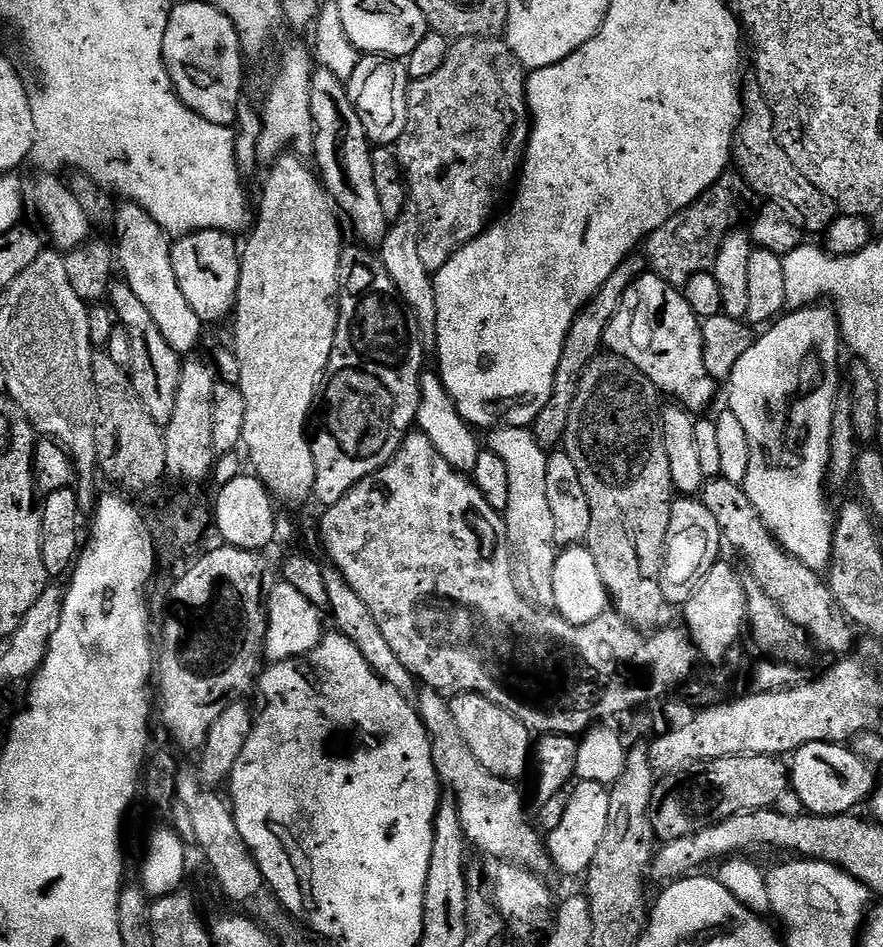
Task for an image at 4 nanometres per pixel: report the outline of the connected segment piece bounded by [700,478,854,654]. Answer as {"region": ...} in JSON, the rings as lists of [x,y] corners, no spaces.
{"region":[[[723,478],[705,479],[700,499],[706,506],[706,510],[710,510],[710,514],[714,514],[714,518],[720,527],[721,537],[732,548],[740,551],[740,556],[744,559],[744,564],[748,567],[748,572],[753,576],[753,580],[757,587],[775,602],[782,610],[782,614],[786,614],[786,618],[790,618],[790,622],[797,624],[803,632],[808,633],[808,639],[813,645],[816,644],[824,652],[840,652],[836,654],[847,654],[854,647],[854,639],[852,640],[852,632],[850,629],[850,621],[844,615],[843,609],[836,604],[832,591],[826,583],[825,577],[817,572],[810,570],[808,566],[802,562],[798,562],[798,558],[794,558],[786,551],[776,537],[772,535],[771,530],[762,522],[762,518],[758,514],[758,510],[754,510],[754,506],[750,506],[750,500],[746,498],[743,487],[734,482]]]}

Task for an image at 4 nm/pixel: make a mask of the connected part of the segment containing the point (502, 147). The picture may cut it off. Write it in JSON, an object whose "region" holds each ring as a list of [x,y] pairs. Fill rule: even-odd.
{"region":[[[462,38],[455,41],[449,47],[446,54],[446,62],[442,62],[441,68],[430,78],[411,81],[408,85],[408,113],[406,114],[406,130],[402,138],[395,144],[394,153],[400,168],[402,169],[403,179],[406,181],[406,192],[414,205],[416,212],[421,217],[426,218],[426,231],[422,236],[420,252],[422,266],[426,270],[436,273],[439,268],[446,266],[450,257],[462,247],[463,244],[469,244],[475,236],[480,235],[490,223],[490,217],[497,211],[496,203],[500,200],[500,195],[504,191],[509,191],[510,185],[517,179],[518,169],[524,159],[524,152],[528,148],[528,133],[530,131],[530,113],[528,110],[528,89],[526,87],[526,70],[514,58],[514,54],[508,49],[507,43],[503,39],[497,38]]]}

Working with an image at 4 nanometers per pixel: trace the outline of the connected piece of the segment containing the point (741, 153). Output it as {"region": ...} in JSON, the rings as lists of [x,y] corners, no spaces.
{"region":[[[755,82],[745,83],[742,88],[742,115],[740,125],[736,127],[736,133],[732,139],[731,163],[751,191],[753,188],[758,195],[764,196],[760,198],[765,201],[782,204],[791,210],[799,217],[803,227],[809,233],[824,234],[827,231],[834,219],[834,205],[832,201],[824,197],[822,190],[806,182],[798,166],[790,162],[786,150],[780,145],[780,140],[776,136],[770,106],[762,94],[760,85]]]}

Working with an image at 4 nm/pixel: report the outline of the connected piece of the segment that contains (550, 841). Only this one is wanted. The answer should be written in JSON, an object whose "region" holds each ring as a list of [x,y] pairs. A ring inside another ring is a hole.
{"region":[[[580,780],[573,790],[566,808],[550,836],[546,838],[548,855],[553,867],[568,876],[587,873],[598,845],[609,825],[610,800],[609,789],[600,783]]]}

